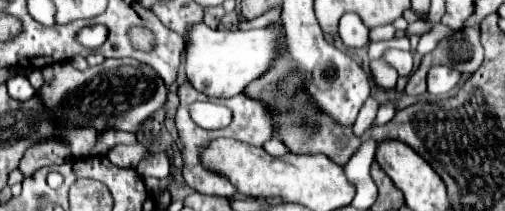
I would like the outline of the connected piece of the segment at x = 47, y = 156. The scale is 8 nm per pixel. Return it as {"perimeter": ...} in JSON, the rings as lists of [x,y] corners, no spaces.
{"perimeter":[[[46,141],[46,143],[38,143],[38,145],[30,147],[24,153],[24,159],[20,161],[18,169],[22,171],[24,177],[28,177],[28,175],[32,175],[36,169],[40,169],[44,165],[64,163],[66,159],[70,159],[70,149],[64,143]]]}

